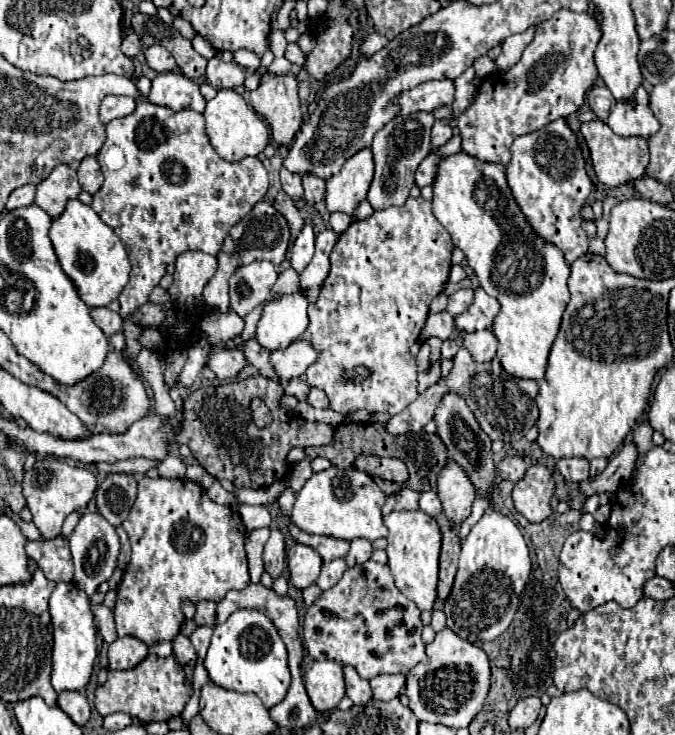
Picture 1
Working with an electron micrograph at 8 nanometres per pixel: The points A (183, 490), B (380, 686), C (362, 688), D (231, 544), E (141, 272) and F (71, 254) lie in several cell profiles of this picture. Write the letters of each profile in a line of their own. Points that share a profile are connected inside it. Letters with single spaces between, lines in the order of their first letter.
A D
B
C
E
F

